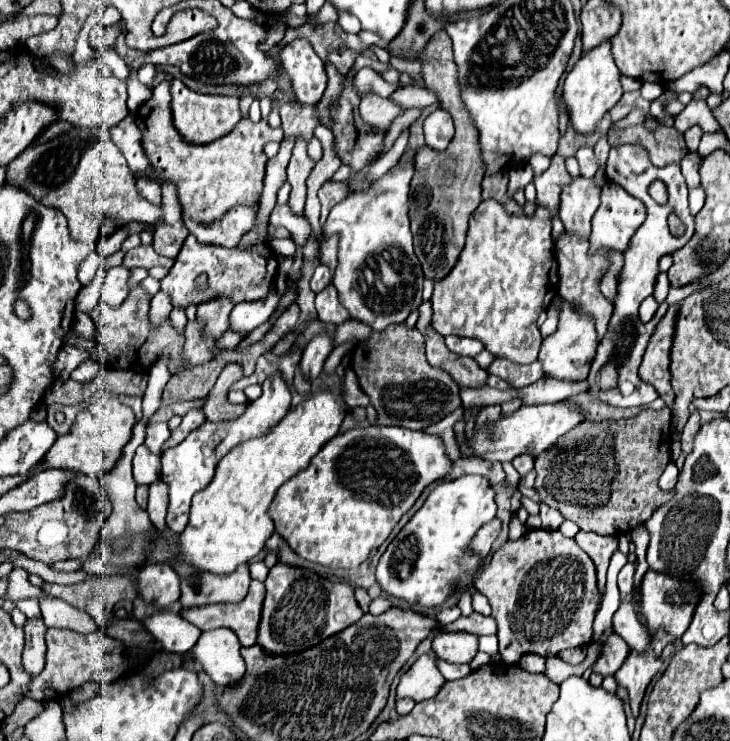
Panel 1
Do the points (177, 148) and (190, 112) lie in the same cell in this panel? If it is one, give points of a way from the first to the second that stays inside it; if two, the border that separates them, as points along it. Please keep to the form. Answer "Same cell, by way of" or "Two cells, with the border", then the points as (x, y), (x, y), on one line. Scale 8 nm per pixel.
Two cells, with the border (170, 82), (171, 119), (173, 120), (174, 128), (177, 128), (178, 134), (184, 139), (184, 142), (188, 144), (209, 144), (224, 136)

